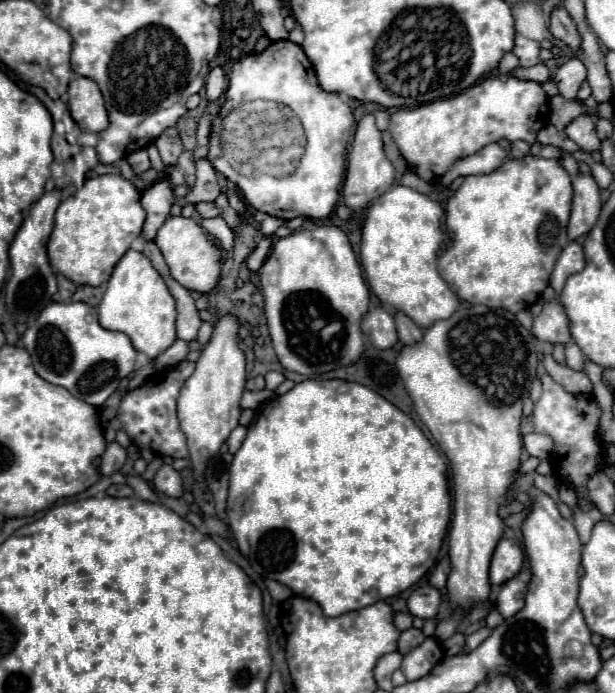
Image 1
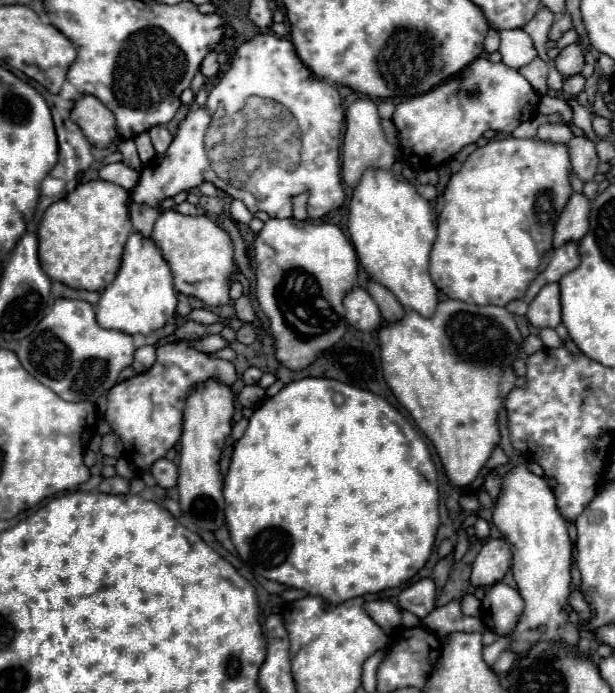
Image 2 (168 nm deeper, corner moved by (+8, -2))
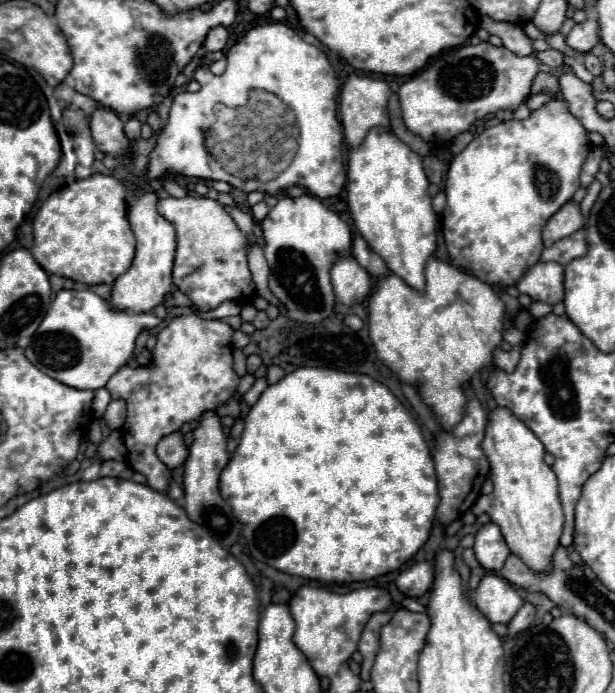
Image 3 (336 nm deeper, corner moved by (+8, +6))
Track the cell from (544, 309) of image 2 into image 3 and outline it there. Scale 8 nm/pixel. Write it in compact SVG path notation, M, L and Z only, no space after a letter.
M536 262L524 272L516 288L532 300L556 304L564 298L564 266L558 262Z

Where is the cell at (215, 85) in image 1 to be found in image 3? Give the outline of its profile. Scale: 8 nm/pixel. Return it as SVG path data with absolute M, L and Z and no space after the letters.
M216 26L208 32L206 36L206 42L204 42L204 48L214 52L214 50L224 50L226 46L226 40L228 40L228 30L224 26Z

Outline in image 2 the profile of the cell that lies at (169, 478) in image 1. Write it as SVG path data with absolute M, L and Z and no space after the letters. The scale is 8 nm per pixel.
M160 458L152 464L152 476L156 480L156 484L160 488L174 488L176 486L176 480L178 480L178 468L174 466L174 462L166 460L166 458Z

